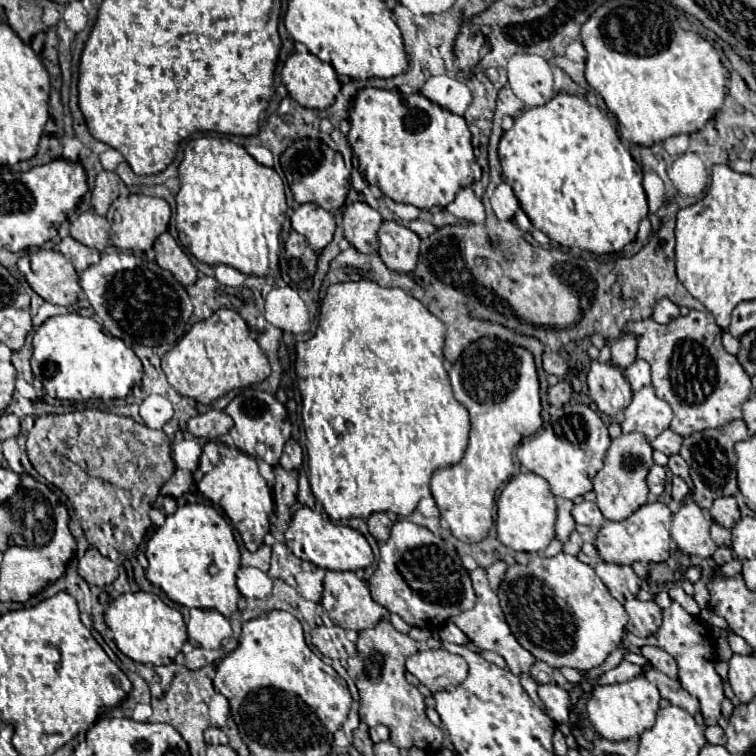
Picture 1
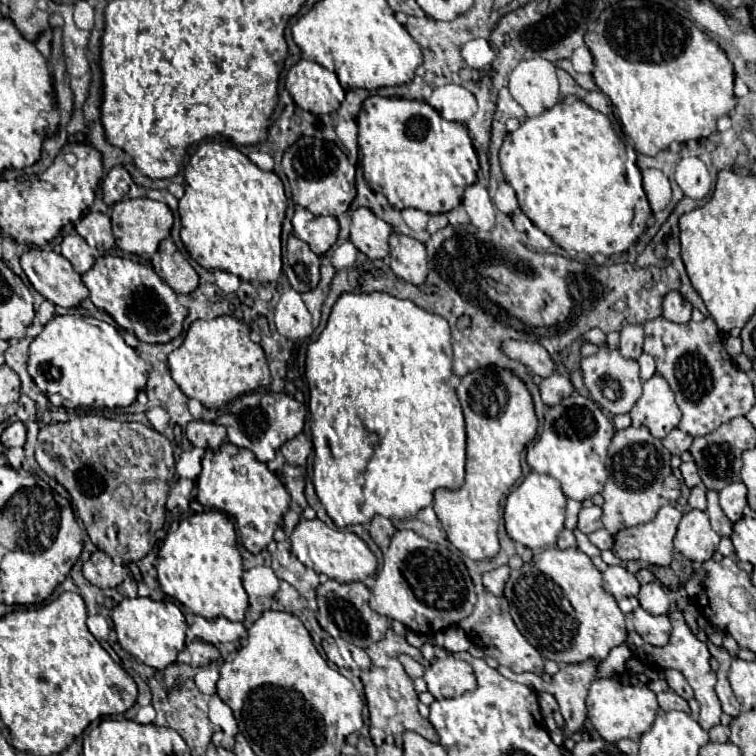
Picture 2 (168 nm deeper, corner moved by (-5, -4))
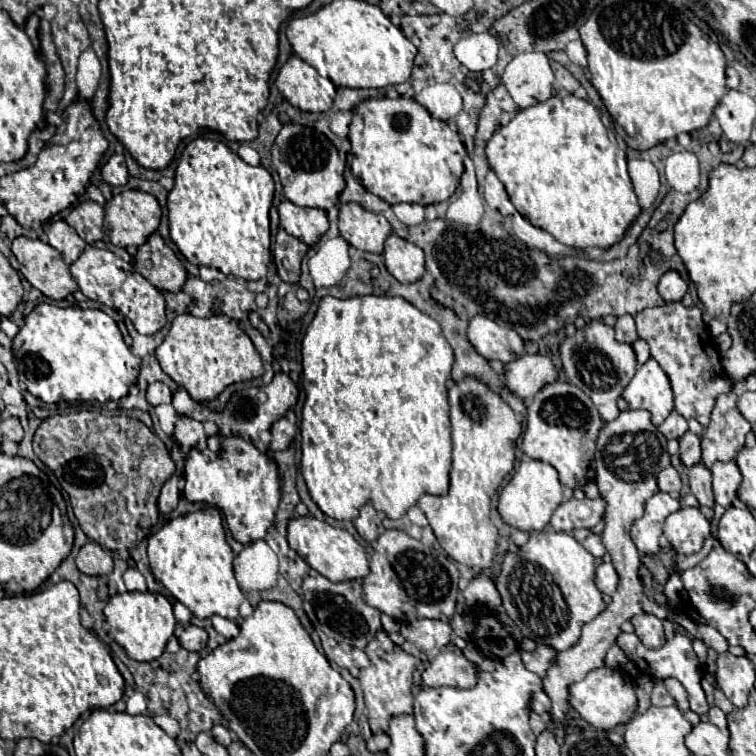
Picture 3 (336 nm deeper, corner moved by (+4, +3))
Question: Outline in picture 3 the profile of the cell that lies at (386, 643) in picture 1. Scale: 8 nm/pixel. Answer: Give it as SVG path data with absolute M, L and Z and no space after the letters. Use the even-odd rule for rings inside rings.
M380 629L372 643L364 649L364 653L370 659L370 667L360 669L358 681L364 691L364 701L366 701L366 715L372 733L386 733L388 731L388 721L396 715L412 715L412 673L416 671L420 660L412 655L408 655L402 647L392 643L388 633Z

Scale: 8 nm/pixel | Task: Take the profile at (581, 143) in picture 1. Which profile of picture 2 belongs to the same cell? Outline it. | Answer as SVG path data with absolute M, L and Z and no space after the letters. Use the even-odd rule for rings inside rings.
M581 100L575 104L559 102L543 114L527 118L519 130L505 136L499 150L499 162L505 180L517 192L521 210L525 210L529 220L567 252L585 252L589 256L619 254L635 244L647 228L651 208L641 186L639 167L627 161L625 148L613 132L609 118Z

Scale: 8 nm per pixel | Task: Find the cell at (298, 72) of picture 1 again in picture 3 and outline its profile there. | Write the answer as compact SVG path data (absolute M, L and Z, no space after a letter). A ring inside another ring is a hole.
M292 55L280 69L276 77L276 87L280 93L302 111L328 111L332 107L336 87L330 79L318 75L318 71Z

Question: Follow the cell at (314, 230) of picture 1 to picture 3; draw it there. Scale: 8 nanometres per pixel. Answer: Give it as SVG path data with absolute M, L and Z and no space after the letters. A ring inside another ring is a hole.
M284 199L278 207L280 211L280 227L304 241L306 245L316 245L320 237L328 231L328 217L322 209L298 207Z

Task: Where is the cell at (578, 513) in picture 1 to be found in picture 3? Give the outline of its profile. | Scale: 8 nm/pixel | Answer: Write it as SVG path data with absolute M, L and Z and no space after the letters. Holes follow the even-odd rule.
M570 499L558 505L554 511L550 525L556 531L570 533L572 529L592 529L600 523L604 513L604 499Z

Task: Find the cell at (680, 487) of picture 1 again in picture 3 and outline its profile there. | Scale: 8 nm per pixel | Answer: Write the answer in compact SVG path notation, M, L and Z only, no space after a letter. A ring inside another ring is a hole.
M690 431L680 437L680 459L684 467L694 467L700 463L700 439Z

